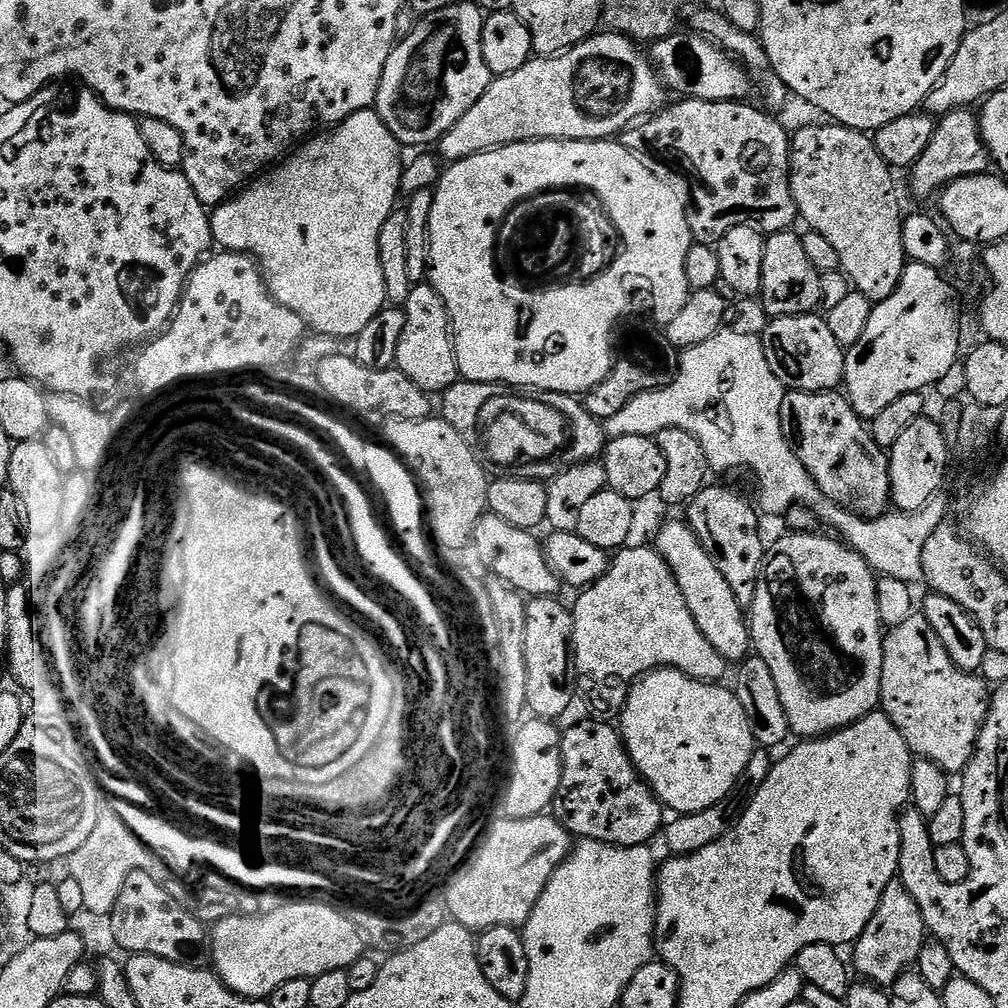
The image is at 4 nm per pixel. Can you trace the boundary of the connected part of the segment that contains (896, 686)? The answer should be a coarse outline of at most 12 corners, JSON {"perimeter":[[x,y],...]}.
{"perimeter":[[923,614],[885,635],[880,702],[913,757],[960,774],[990,688]]}

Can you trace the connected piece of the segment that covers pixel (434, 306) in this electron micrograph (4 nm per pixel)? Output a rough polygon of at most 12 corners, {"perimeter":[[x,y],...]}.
{"perimeter":[[413,287],[395,367],[421,391],[460,376],[446,302]]}

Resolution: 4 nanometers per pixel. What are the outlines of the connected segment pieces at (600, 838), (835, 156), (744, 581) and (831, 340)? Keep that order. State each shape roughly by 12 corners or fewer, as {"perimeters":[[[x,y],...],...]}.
{"perimeters":[[[603,719],[565,727],[556,821],[652,842],[664,805]],[[835,122],[792,141],[801,221],[871,300],[906,257],[893,169]],[[705,486],[686,523],[748,610],[766,551],[753,501]],[[820,314],[769,319],[770,370],[793,392],[844,382],[844,353]]]}

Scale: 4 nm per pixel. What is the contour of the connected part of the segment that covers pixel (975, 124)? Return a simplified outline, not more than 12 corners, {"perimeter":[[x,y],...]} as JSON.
{"perimeter":[[975,111],[936,120],[930,146],[910,169],[912,192],[989,171]]}

